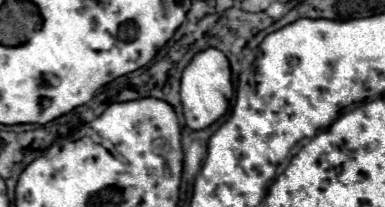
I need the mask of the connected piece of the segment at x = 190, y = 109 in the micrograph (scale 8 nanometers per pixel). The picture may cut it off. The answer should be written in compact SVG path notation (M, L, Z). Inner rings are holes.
M206 48L194 56L194 60L186 66L182 74L182 86L180 86L180 100L182 100L182 110L186 124L192 130L202 130L214 124L228 108L228 100L232 96L232 74L230 74L230 64L228 58L216 50L216 48Z

